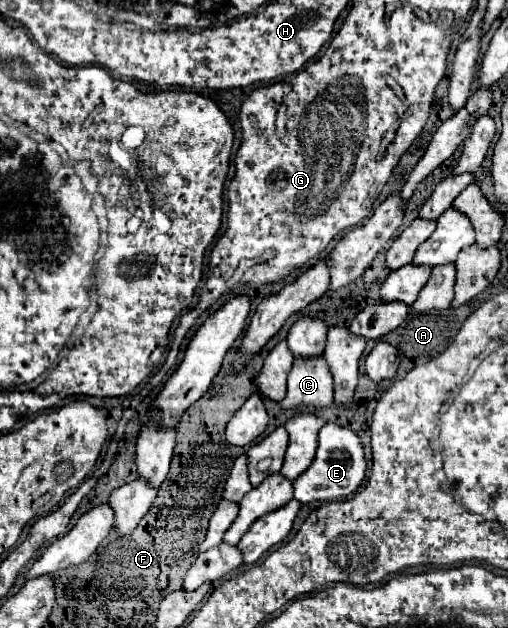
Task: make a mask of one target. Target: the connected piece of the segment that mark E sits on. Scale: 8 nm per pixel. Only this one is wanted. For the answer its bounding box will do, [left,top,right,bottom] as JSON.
[294,422,366,504]

